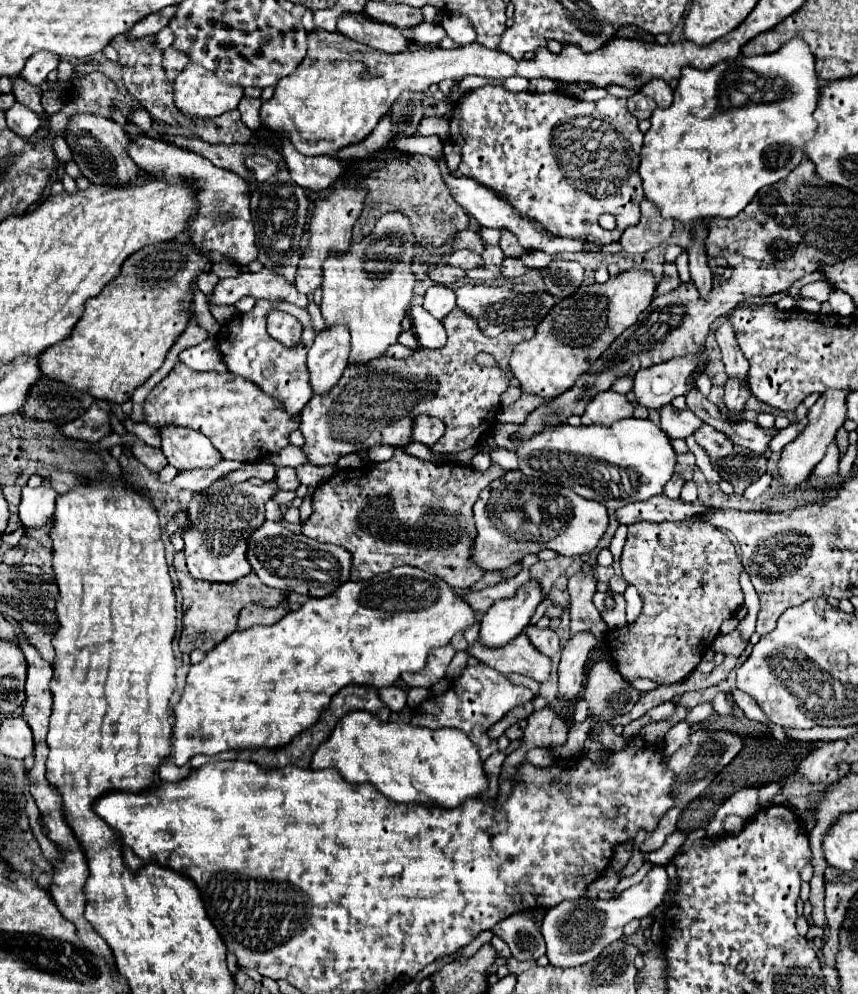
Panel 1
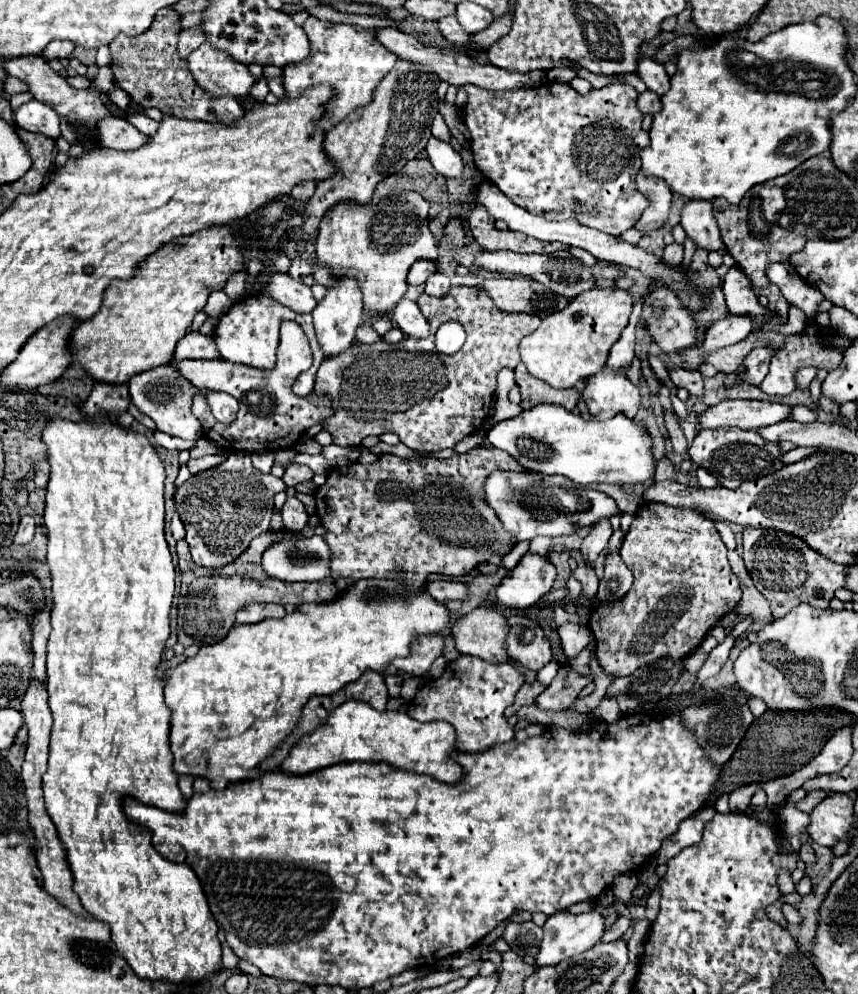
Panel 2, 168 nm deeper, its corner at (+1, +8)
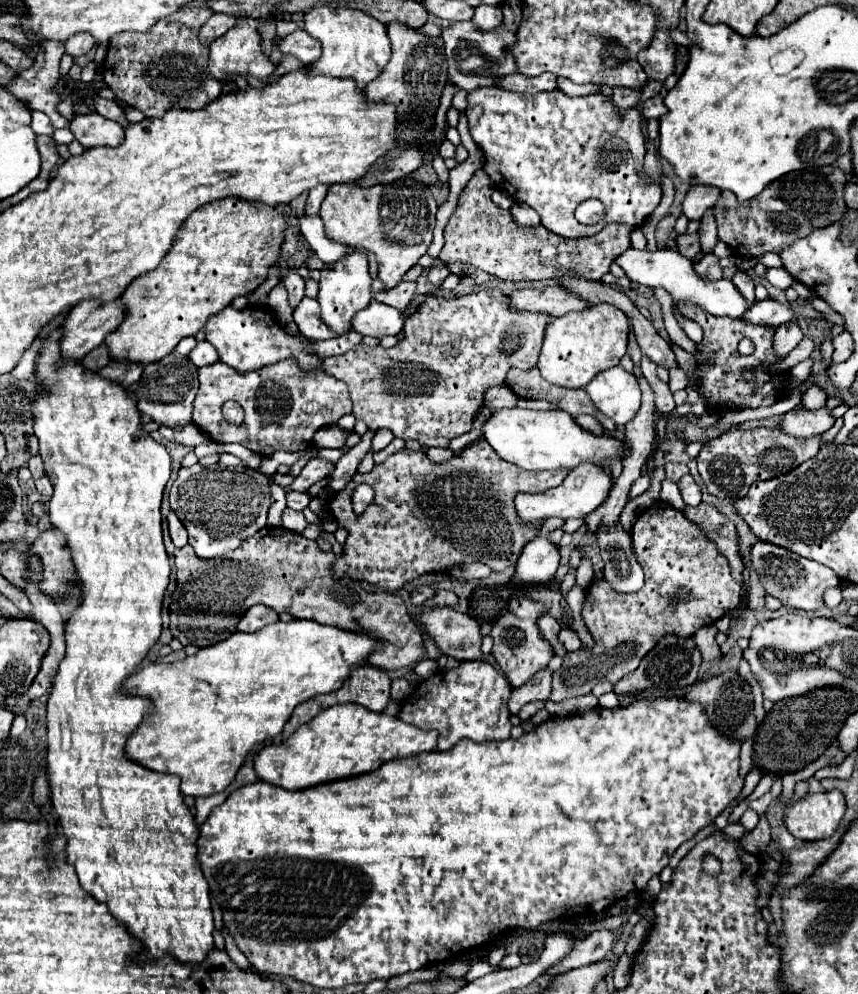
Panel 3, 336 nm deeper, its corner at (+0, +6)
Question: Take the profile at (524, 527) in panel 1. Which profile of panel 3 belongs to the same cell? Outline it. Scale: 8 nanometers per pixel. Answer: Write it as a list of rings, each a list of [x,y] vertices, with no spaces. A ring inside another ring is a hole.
[[[581,464],[579,468],[571,470],[569,476],[557,486],[551,488],[543,494],[515,494],[515,508],[517,514],[525,520],[525,522],[537,522],[537,520],[547,520],[547,518],[585,518],[587,514],[591,514],[595,508],[599,508],[599,504],[603,504],[603,500],[607,500],[607,492],[611,490],[611,476],[609,472],[595,468],[593,464]]]

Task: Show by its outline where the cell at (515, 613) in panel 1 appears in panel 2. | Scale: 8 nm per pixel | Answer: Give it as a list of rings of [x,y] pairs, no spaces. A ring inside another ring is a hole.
[[[526,552],[518,566],[496,588],[498,608],[528,608],[552,590],[556,566],[548,556]]]

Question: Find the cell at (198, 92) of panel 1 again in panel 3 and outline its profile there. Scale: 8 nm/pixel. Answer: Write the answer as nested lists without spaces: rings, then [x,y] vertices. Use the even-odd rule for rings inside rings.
[[[257,20],[239,22],[227,34],[213,40],[209,46],[209,74],[215,76],[217,80],[225,80],[229,76],[247,76],[247,78],[253,76],[253,78],[259,78],[265,82],[273,70],[275,70],[275,66],[271,64],[269,58],[263,56],[261,46],[259,46]]]

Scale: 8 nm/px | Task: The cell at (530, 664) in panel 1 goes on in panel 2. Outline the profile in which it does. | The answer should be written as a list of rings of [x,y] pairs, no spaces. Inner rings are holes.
[[[476,608],[460,616],[452,626],[450,634],[456,642],[456,650],[466,656],[476,656],[486,662],[510,662],[504,642],[508,634],[506,618],[492,608]]]

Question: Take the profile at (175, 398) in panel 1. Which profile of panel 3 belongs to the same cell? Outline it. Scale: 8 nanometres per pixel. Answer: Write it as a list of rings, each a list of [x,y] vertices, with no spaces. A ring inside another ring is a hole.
[[[287,358],[255,372],[235,372],[227,364],[217,362],[199,368],[199,392],[193,402],[193,424],[211,440],[221,444],[243,444],[261,456],[271,456],[277,450],[305,450],[313,442],[313,434],[337,422],[343,414],[351,414],[351,398],[347,386],[325,372],[301,376],[297,360]],[[225,400],[237,400],[245,410],[243,424],[227,424],[221,406]]]

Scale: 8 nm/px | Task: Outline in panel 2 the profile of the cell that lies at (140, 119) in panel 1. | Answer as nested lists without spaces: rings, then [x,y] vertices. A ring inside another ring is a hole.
[[[114,86],[112,90],[108,90],[108,96],[110,96],[110,100],[112,100],[118,108],[122,108],[122,110],[126,110],[126,108],[130,106],[130,96],[128,96],[122,88],[118,88],[118,86]]]

